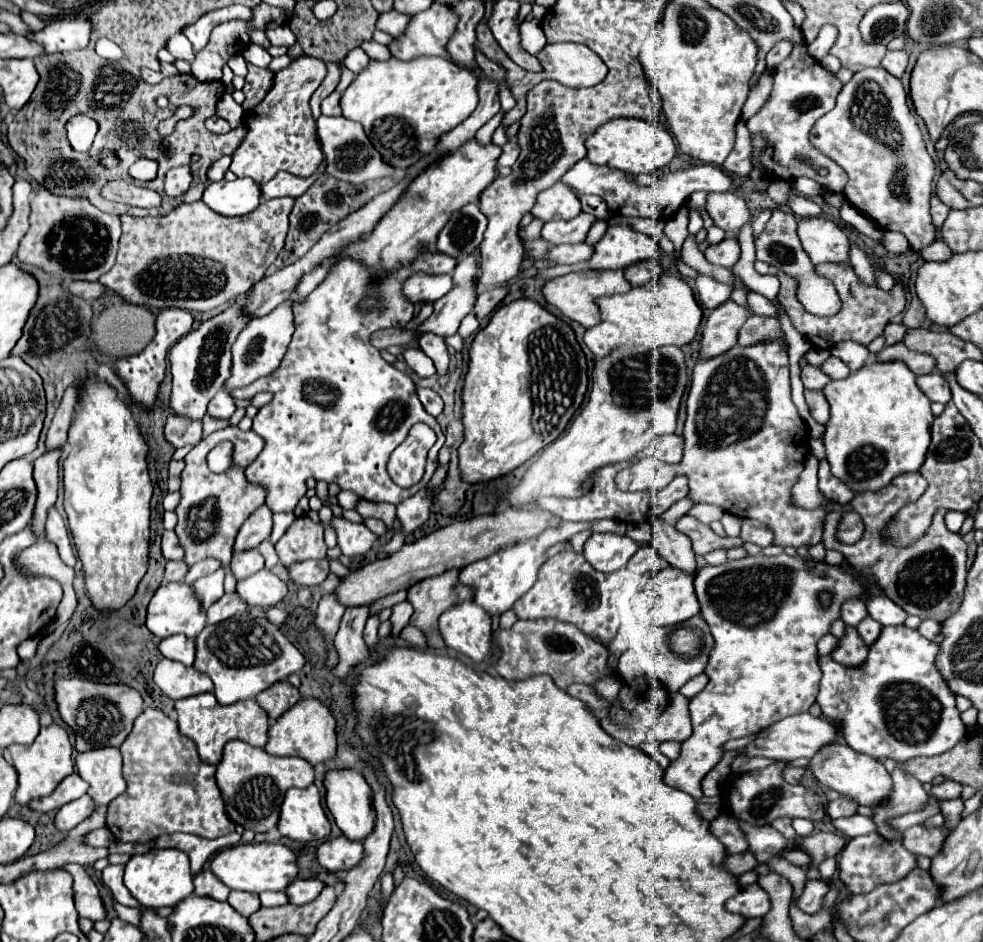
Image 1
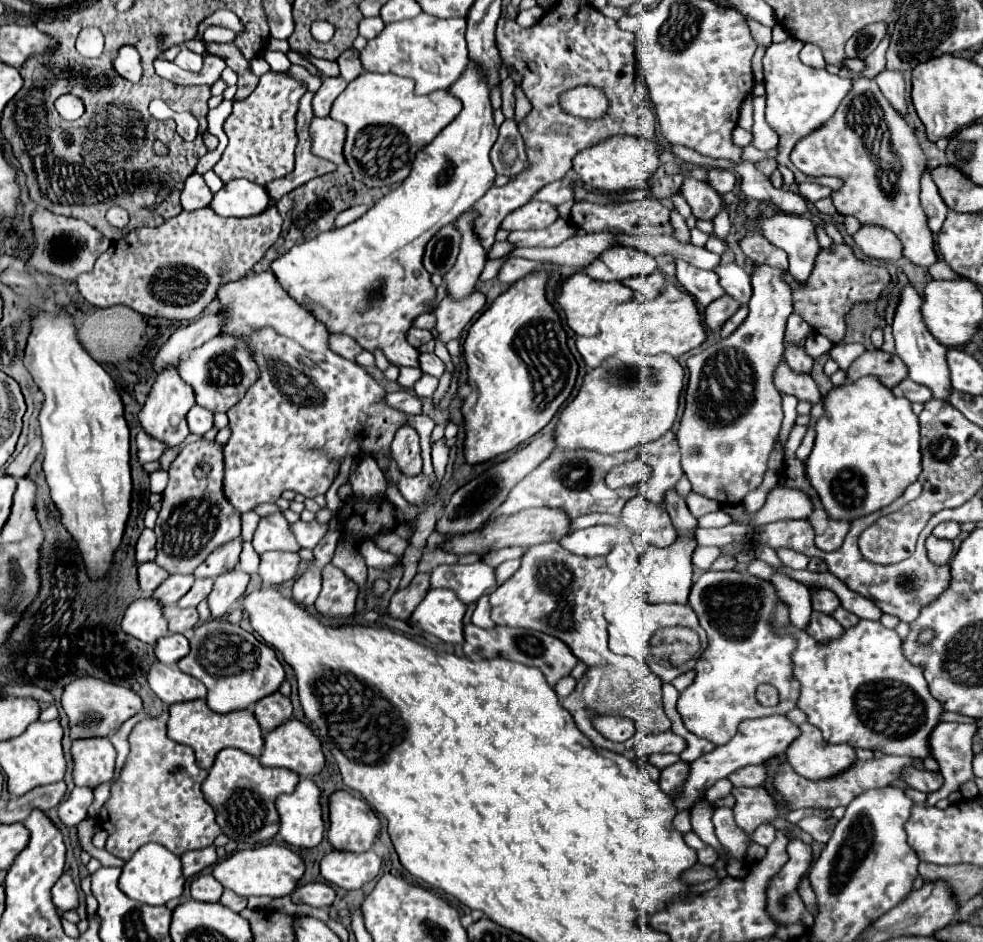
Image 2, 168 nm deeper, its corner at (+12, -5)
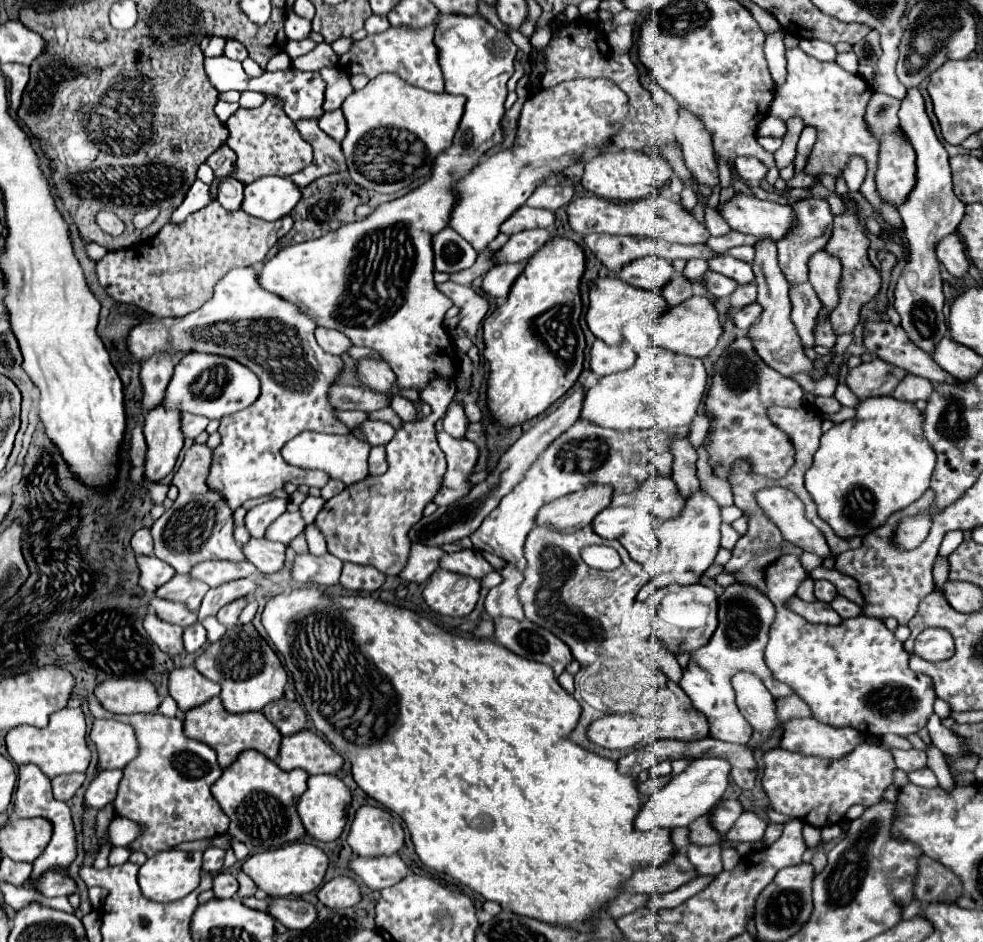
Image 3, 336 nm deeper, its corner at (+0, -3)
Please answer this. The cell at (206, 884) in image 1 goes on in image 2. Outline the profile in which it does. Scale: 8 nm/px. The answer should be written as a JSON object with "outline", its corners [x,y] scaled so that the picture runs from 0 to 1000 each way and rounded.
{"outline":[[[204,927],[194,937],[194,952],[200,954],[200,956],[219,959],[219,956],[223,956],[225,948],[227,948],[227,942],[215,927]]]}

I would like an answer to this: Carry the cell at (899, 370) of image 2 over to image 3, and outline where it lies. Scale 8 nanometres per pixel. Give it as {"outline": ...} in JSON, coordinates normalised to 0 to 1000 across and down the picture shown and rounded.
{"outline":[[[890,379],[884,385],[868,390],[860,400],[860,409],[872,419],[872,424],[878,426],[882,421],[906,419],[921,398],[923,396],[917,394],[915,390],[906,390],[898,381]]]}

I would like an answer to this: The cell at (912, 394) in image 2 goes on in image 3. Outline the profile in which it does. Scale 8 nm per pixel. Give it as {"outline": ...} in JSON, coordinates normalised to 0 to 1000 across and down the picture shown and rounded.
{"outline":[[[921,398],[921,402],[917,402],[917,407],[910,411],[908,421],[917,424],[917,426],[935,426],[935,424],[943,424],[943,419],[949,415],[949,407],[943,402],[937,402],[933,398]]]}

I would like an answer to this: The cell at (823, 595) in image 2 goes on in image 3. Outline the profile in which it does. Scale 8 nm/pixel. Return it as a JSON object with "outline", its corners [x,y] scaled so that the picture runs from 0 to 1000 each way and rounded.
{"outline":[[[829,617],[829,634],[837,640],[845,640],[849,634],[851,634],[851,627],[847,623],[847,619],[843,617]]]}

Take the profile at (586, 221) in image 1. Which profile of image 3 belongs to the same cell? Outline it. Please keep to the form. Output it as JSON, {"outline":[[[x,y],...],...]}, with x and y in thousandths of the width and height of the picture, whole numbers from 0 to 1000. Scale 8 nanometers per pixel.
{"outline":[[[540,243],[530,245],[518,252],[518,256],[502,271],[502,281],[512,279],[528,279],[536,277],[544,266],[548,266],[558,256],[556,243]]]}

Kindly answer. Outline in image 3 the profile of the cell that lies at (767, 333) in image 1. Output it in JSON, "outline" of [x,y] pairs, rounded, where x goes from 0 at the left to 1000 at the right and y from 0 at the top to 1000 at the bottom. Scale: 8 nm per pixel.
{"outline":[[[762,322],[760,326],[754,326],[754,328],[748,330],[746,341],[748,341],[750,349],[756,354],[772,339],[772,334],[774,334],[774,324],[772,322]]]}

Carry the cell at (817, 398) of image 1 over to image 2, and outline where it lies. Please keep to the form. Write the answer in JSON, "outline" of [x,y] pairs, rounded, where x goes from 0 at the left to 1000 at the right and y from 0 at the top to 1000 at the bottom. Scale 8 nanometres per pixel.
{"outline":[[[795,383],[788,392],[788,411],[792,415],[799,415],[801,419],[811,421],[813,426],[821,426],[825,430],[835,426],[835,417],[829,409],[829,404],[825,400],[815,400],[811,396],[807,396],[799,383]]]}

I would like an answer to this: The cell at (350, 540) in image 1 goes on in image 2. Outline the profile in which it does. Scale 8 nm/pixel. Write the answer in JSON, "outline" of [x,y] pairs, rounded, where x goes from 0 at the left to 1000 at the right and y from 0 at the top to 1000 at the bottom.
{"outline":[[[325,553],[298,555],[298,566],[302,566],[302,576],[312,583],[318,583],[333,568],[333,564],[335,564],[335,557],[325,555]]]}

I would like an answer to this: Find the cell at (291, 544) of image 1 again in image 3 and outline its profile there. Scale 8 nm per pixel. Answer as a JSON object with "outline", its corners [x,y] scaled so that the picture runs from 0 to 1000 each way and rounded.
{"outline":[[[276,530],[266,536],[259,536],[249,547],[249,559],[255,568],[270,570],[270,559],[274,559],[274,555],[278,555],[278,551],[282,551],[282,547],[290,542],[290,536],[292,530]]]}

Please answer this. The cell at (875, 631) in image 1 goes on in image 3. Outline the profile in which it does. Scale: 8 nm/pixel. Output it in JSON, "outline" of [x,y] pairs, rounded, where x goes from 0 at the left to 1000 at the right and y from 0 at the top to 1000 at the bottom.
{"outline":[[[851,632],[851,634],[845,638],[845,644],[847,644],[858,657],[864,657],[864,655],[872,655],[872,653],[876,653],[876,644],[874,644],[872,640],[868,640],[868,638],[856,634],[856,632]]]}

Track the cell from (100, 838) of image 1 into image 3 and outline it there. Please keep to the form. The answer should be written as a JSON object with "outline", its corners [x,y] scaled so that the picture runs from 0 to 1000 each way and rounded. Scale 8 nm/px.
{"outline":[[[127,867],[115,869],[111,878],[111,889],[115,897],[133,897],[143,884],[145,884],[145,878],[139,872],[133,872]]]}

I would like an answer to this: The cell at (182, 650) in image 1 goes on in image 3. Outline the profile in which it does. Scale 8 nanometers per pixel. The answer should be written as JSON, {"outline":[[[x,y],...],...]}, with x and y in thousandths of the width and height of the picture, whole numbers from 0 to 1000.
{"outline":[[[196,661],[194,666],[188,668],[186,680],[188,680],[188,691],[190,691],[190,693],[202,691],[202,689],[209,685],[209,680],[211,680],[211,670],[209,670],[209,666],[207,666],[204,661]]]}

